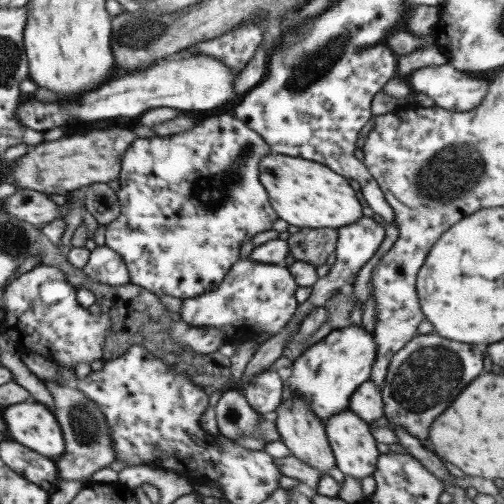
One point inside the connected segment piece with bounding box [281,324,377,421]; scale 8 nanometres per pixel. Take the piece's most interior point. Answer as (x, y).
(325, 374)

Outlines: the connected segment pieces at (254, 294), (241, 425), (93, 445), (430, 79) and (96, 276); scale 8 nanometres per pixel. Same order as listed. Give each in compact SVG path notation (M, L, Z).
M249 258L234 262L226 276L211 292L205 292L197 297L181 301L179 315L181 321L192 327L213 327L219 329L225 343L240 344L258 336L272 337L277 334L289 322L298 304L294 298L295 284L291 273L283 264L263 264Z
M235 386L221 393L214 405L218 434L229 440L253 435L261 413L249 406L246 398Z
M49 379L43 380L47 390L54 400L55 420L58 422L64 441L64 449L59 458L54 461L59 480L87 479L99 468L105 468L114 461L114 452L109 439L104 416L96 408L95 403L73 385L61 385Z
M449 63L411 72L411 92L422 92L434 105L453 112L467 112L479 106L488 89L487 80L468 77Z
M96 246L89 251L87 262L82 271L89 280L109 286L129 283L128 272L121 257L108 246Z

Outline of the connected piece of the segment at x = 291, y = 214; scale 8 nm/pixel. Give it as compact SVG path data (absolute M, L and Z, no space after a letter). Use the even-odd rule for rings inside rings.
M269 152L259 160L259 183L267 190L269 204L275 214L291 226L336 230L357 222L362 215L356 192L349 188L343 176L331 172L323 164Z

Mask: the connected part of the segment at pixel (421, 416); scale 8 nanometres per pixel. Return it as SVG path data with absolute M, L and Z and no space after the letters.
M435 334L415 335L390 357L380 386L383 416L411 436L425 438L429 424L451 404L451 400L483 370L481 348L457 344Z

